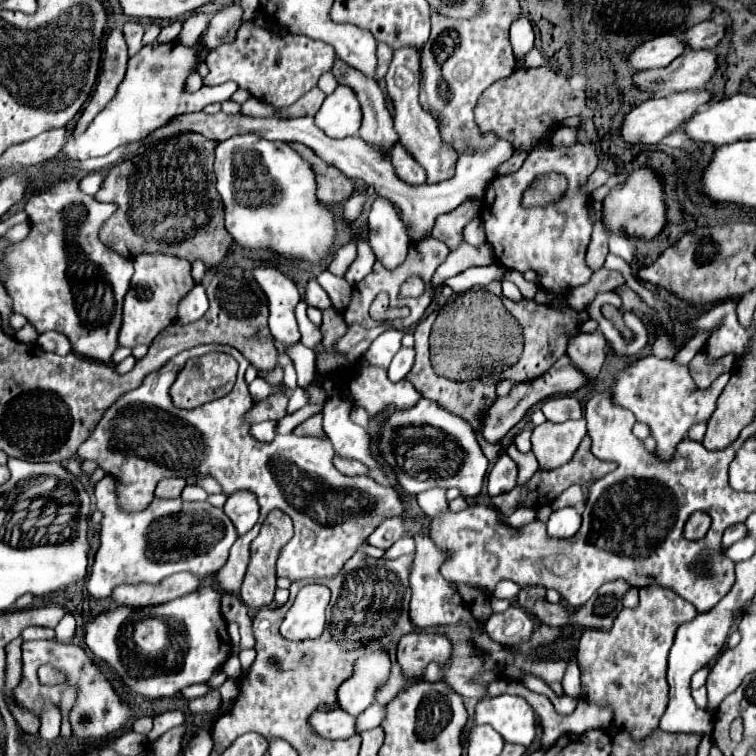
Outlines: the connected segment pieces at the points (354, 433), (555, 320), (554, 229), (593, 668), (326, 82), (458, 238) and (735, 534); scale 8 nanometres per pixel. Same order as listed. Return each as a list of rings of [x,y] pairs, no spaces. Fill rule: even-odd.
[[[339,393],[331,395],[323,409],[323,429],[329,435],[333,449],[339,457],[359,459],[371,471],[383,473],[381,465],[369,451],[367,431],[349,419],[351,409],[353,409],[353,403],[347,397],[343,397]]]
[[[491,283],[485,287],[487,291],[499,295],[503,299],[503,305],[509,309],[509,313],[519,321],[521,329],[523,329],[523,337],[525,337],[525,351],[521,355],[521,359],[517,361],[515,367],[509,367],[505,369],[499,379],[509,379],[515,383],[515,379],[535,379],[535,377],[541,377],[543,373],[547,373],[547,369],[551,369],[551,365],[561,357],[565,355],[565,349],[567,349],[567,333],[573,333],[573,309],[569,311],[557,311],[549,305],[541,305],[541,303],[535,303],[535,301],[519,301],[519,303],[513,303],[509,299],[505,299],[502,295],[501,283]]]
[[[575,145],[571,149],[535,149],[515,173],[497,175],[487,187],[481,211],[487,241],[493,247],[497,263],[519,271],[539,289],[555,295],[567,295],[575,287],[585,285],[593,275],[593,269],[585,263],[585,253],[593,233],[593,223],[589,219],[587,179],[595,169],[597,153],[589,145]],[[549,171],[559,171],[569,179],[569,191],[565,199],[549,207],[521,207],[521,195],[525,187],[529,187],[537,175]]]
[[[649,585],[639,589],[639,605],[635,609],[623,609],[619,617],[615,619],[611,631],[603,629],[587,629],[579,639],[577,649],[577,661],[581,667],[581,689],[585,691],[585,697],[595,703],[609,703],[615,711],[613,721],[619,729],[627,729],[633,739],[647,737],[653,729],[657,729],[661,715],[667,707],[667,655],[675,639],[675,631],[679,625],[691,621],[695,617],[697,609],[689,601],[683,601],[677,593],[667,591],[661,585]]]
[[[329,71],[329,73],[325,73],[325,75],[321,75],[321,79],[319,79],[319,83],[317,83],[317,87],[323,91],[323,93],[333,93],[333,89],[337,87],[339,83],[335,81],[335,75]]]
[[[467,199],[463,205],[459,205],[459,209],[439,215],[435,219],[431,237],[443,241],[449,249],[457,249],[463,243],[463,229],[469,221],[473,221],[475,217],[479,217],[479,205],[481,201],[477,199]]]
[[[733,525],[733,527],[729,527],[729,529],[723,533],[723,547],[731,547],[733,543],[741,541],[741,539],[747,537],[747,535],[749,535],[749,531],[747,531],[745,525]]]

